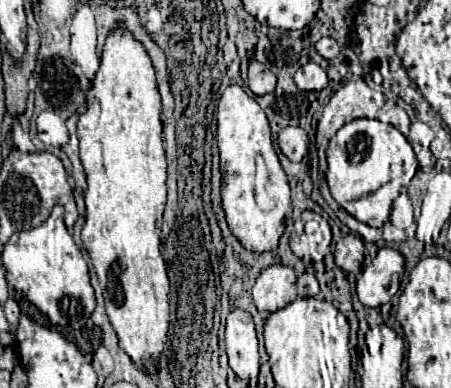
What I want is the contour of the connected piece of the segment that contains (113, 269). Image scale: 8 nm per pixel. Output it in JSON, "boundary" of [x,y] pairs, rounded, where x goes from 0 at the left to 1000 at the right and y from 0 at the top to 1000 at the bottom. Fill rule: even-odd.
{"boundary":[[[253,75],[222,147],[222,173],[191,235],[191,286],[173,302],[177,415],[191,446],[191,575],[182,590],[186,637],[231,745],[235,807],[288,925],[328,956],[333,925],[350,925],[373,853],[373,709],[355,657],[359,549],[368,528],[368,389],[359,348],[359,265],[337,157],[319,116],[279,75]]]}

